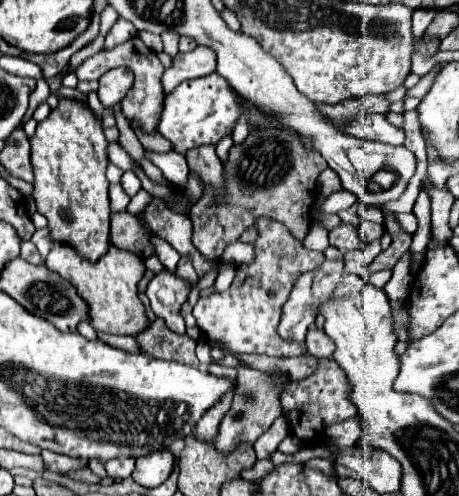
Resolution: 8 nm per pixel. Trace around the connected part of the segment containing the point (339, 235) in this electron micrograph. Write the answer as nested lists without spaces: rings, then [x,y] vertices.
[[[340,224],[338,228],[330,230],[328,232],[328,240],[330,240],[330,246],[338,248],[340,252],[350,252],[350,250],[356,250],[360,246],[356,228],[354,226],[346,226],[346,224]]]

